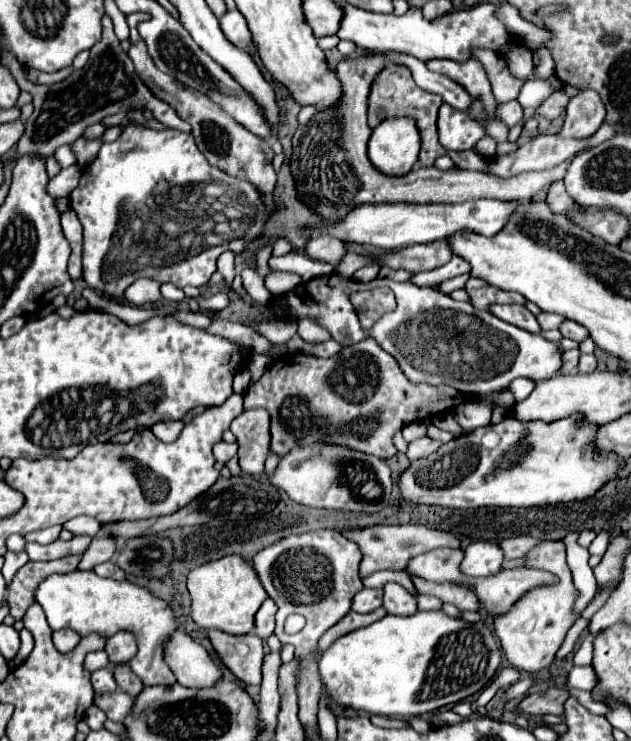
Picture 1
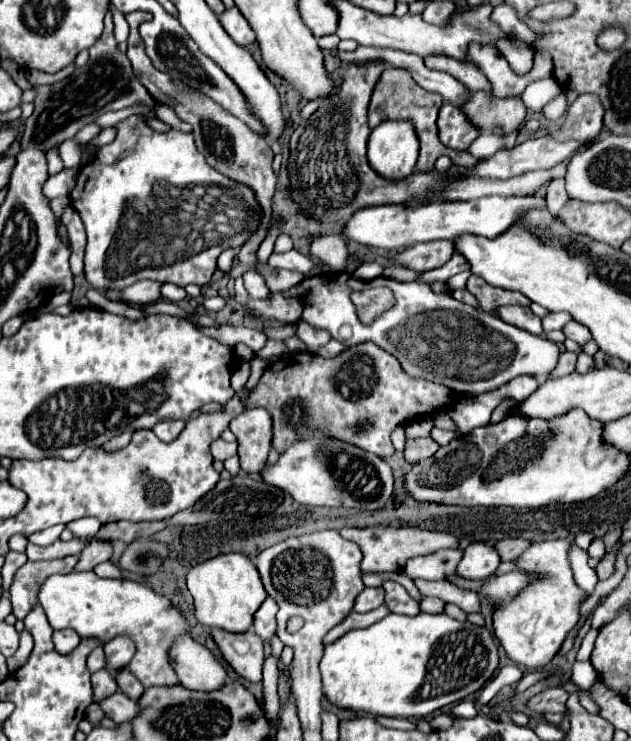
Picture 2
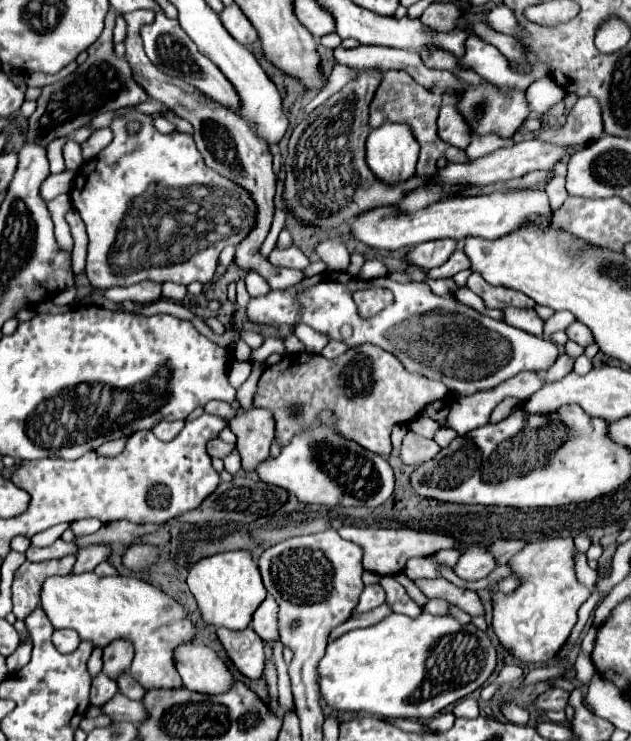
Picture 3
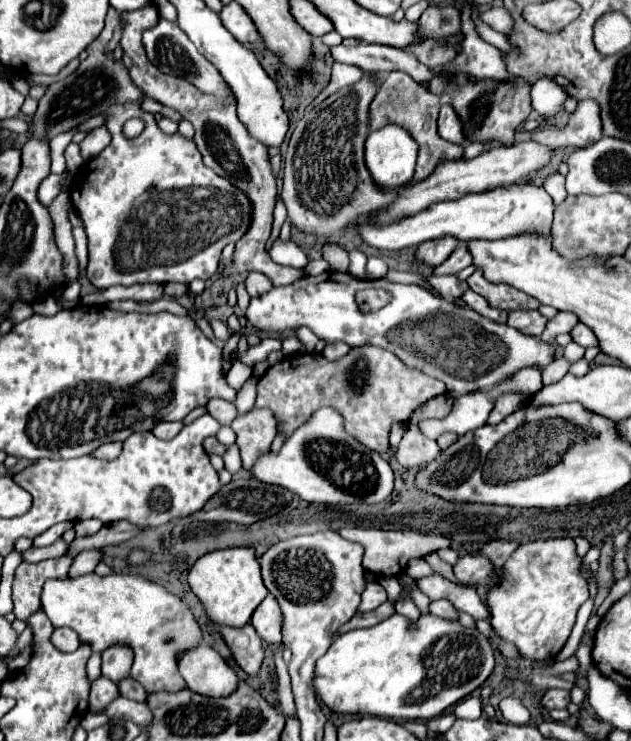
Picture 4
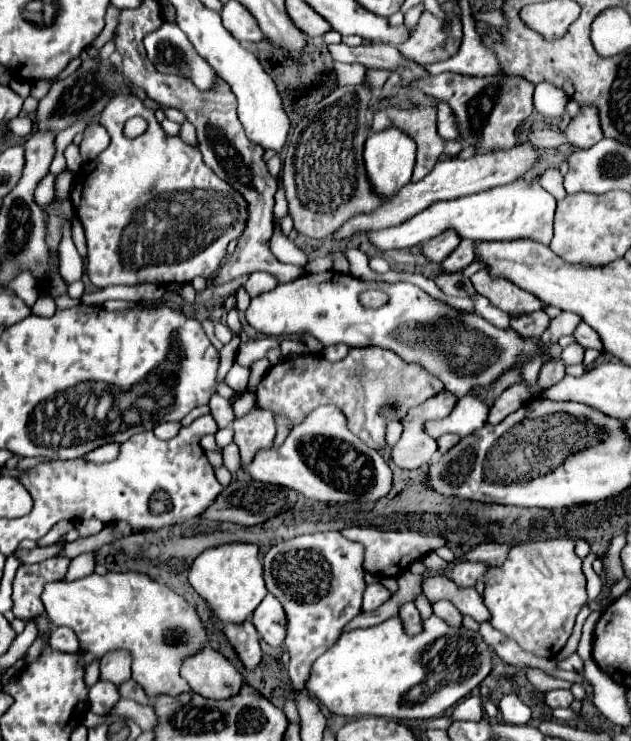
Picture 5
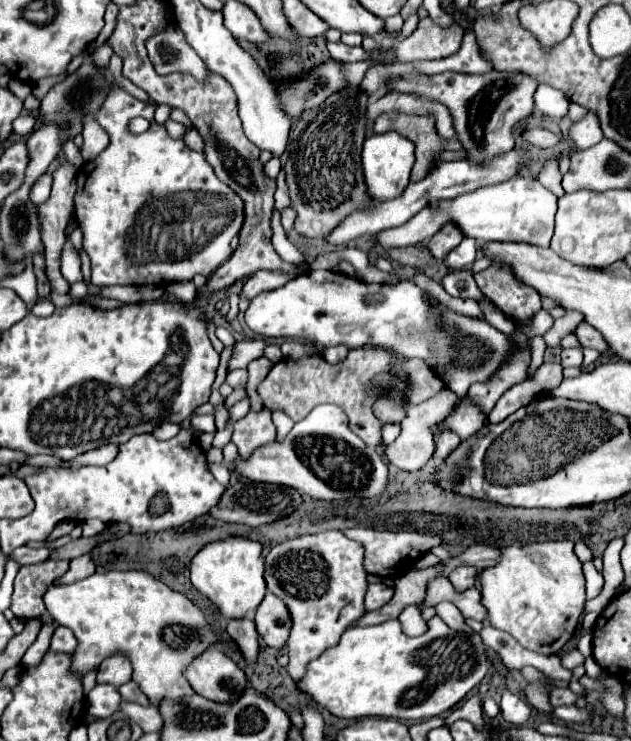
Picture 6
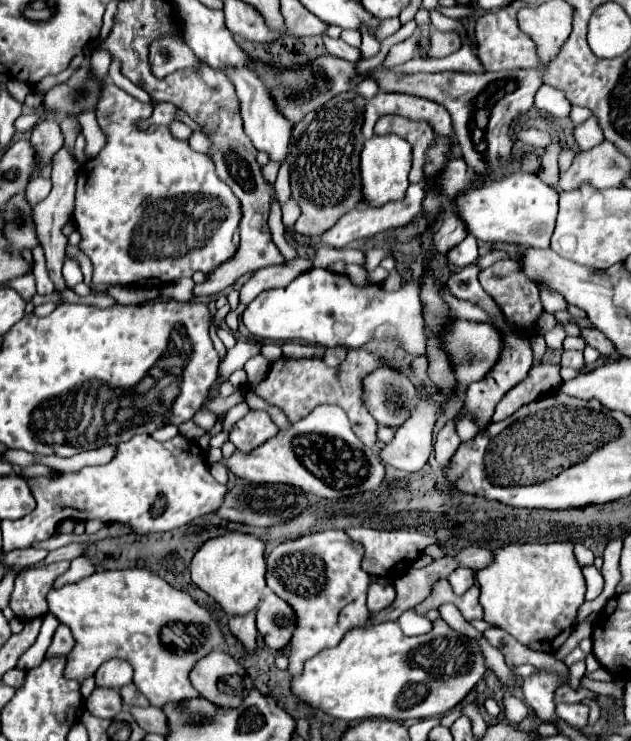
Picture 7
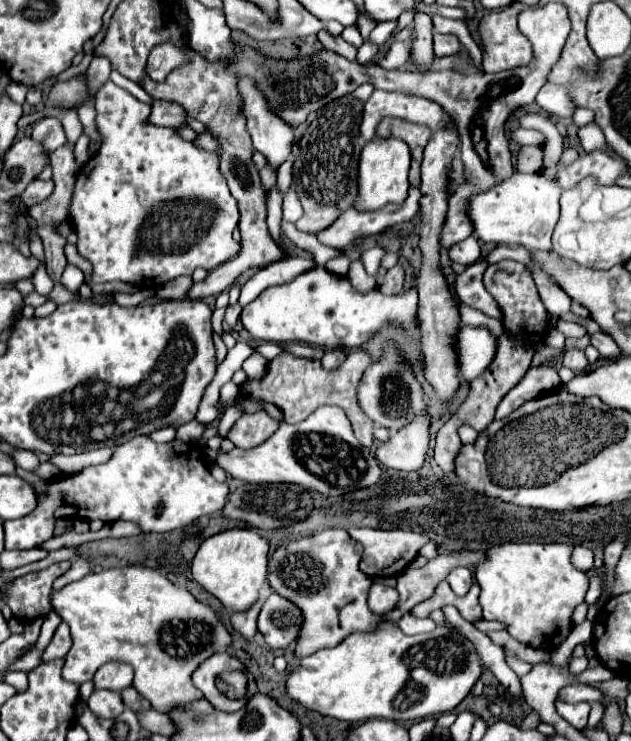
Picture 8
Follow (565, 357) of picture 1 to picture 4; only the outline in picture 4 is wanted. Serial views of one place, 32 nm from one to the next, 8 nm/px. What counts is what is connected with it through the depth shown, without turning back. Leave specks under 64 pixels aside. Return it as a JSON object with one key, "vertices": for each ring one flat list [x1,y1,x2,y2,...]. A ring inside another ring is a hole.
{"vertices":[[558,358,554,362,550,362,544,370,542,370,542,386,548,386,548,384,554,384,558,380,562,380,562,376,568,372,568,362,564,358]]}

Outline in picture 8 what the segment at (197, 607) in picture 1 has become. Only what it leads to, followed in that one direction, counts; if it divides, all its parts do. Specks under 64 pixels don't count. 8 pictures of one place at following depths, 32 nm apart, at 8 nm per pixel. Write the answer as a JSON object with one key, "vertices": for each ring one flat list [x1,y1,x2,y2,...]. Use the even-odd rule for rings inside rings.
{"vertices":[[232,528,210,536,202,542,192,560,192,574,210,594,214,594,228,610,248,610,260,596,266,584,268,568,268,540,252,528]]}

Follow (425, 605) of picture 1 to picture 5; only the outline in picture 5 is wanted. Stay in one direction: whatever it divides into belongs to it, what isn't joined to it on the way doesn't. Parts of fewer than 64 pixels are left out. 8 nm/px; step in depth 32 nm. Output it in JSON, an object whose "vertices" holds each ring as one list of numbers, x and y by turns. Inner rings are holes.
{"vertices":[[440,600,432,608,434,608,434,614,440,616,446,624,452,624,454,628,462,628,462,614,448,600]]}

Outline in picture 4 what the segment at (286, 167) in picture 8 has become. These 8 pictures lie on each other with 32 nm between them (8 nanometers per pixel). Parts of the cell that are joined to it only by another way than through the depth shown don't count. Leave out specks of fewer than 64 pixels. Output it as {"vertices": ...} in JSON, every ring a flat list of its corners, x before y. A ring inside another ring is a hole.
{"vertices":[[278,196,278,200,276,200,276,208,274,208,274,226,272,226,272,236,270,236,268,244,266,244,266,248,270,248,272,238,276,238,276,234,280,234,280,226,282,226,284,220,286,220,286,204,284,204,284,200]]}

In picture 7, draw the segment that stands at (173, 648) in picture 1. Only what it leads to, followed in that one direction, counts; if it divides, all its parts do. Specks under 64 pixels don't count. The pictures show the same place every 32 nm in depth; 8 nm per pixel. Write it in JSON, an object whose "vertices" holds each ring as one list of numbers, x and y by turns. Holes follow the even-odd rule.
{"vertices":[[210,652,190,672,190,680,192,680,192,686,196,686,196,690,212,704,216,704,220,708,238,708,242,698,228,696,228,694,220,692,216,686,218,678,222,678,224,674,242,674,244,676,244,668,226,652]]}

